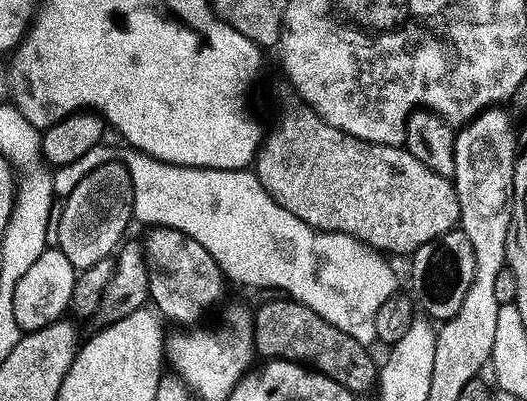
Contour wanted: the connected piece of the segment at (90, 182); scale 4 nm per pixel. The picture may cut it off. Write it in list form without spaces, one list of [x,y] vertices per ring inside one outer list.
[[[102,162],[99,166],[97,163],[64,198],[61,206],[62,215],[59,218],[57,215],[56,225],[52,230],[53,241],[54,238],[58,241],[55,242],[56,249],[68,256],[68,264],[72,264],[75,271],[81,272],[92,268],[92,264],[100,264],[100,260],[111,257],[117,251],[120,243],[127,237],[126,229],[134,218],[134,189],[130,184],[129,169],[118,162]]]

